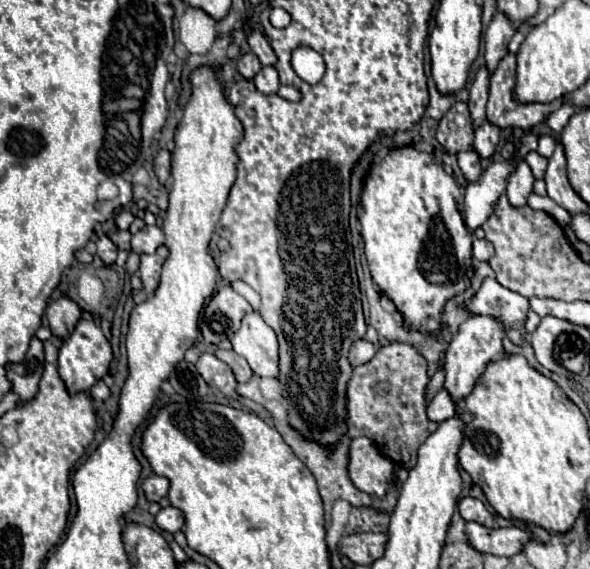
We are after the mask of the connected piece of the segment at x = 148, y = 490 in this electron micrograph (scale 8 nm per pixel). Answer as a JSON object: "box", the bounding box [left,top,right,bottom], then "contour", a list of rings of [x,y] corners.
{"box":[142,475,170,501],"contour":[[[150,475],[142,481],[142,489],[144,489],[144,495],[148,501],[160,501],[162,497],[166,497],[168,485],[170,485],[168,479],[158,477],[158,475]]]}

